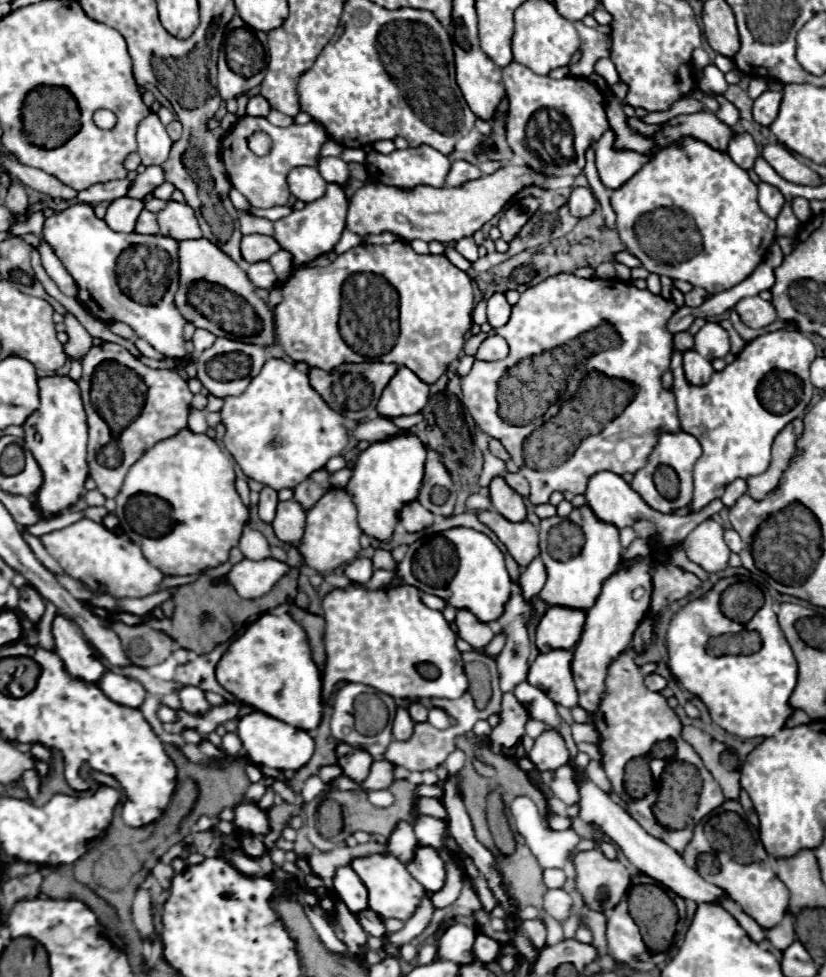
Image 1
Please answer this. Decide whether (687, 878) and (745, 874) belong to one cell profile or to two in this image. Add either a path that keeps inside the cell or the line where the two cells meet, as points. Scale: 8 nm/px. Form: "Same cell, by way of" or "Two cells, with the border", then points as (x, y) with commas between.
Two cells, with the border (703, 876), (708, 882), (724, 889), (728, 898)

